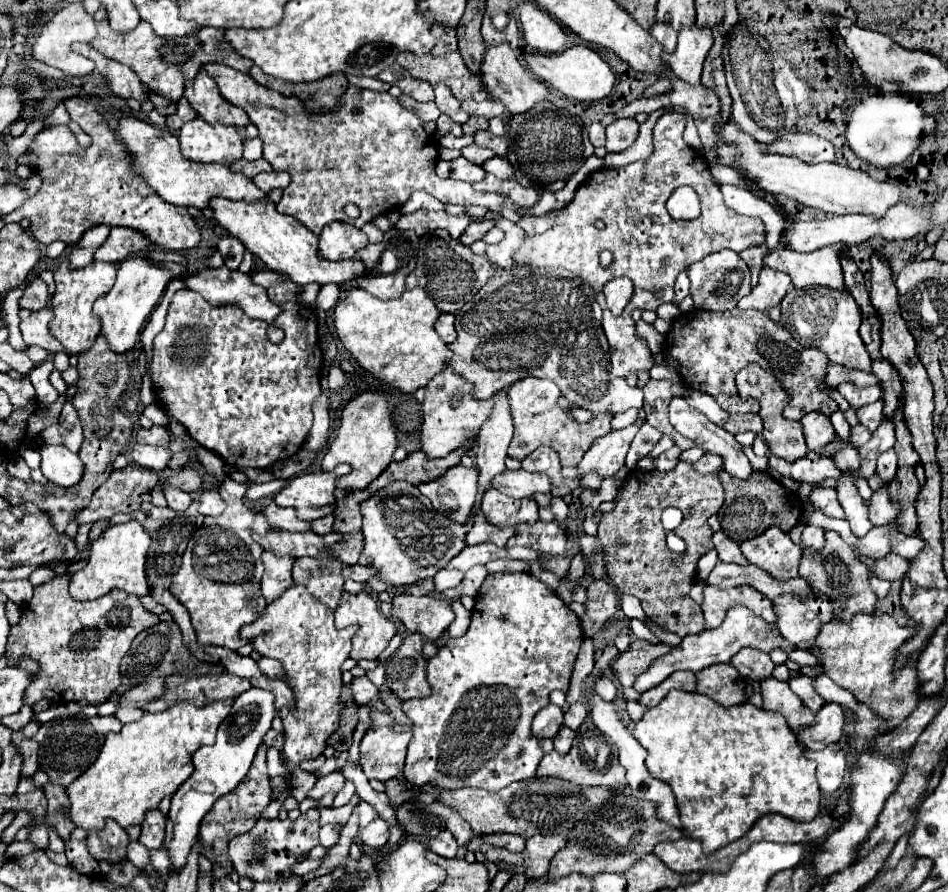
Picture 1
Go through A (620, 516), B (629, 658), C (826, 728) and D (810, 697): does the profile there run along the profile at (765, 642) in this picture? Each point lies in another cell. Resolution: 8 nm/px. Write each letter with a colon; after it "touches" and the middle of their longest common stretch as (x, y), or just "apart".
A: touches (694, 633)
B: touches (649, 666)
C: apart
D: apart

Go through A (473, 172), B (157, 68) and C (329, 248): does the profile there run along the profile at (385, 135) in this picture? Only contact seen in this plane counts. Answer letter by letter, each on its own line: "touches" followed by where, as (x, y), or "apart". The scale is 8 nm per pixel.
A: touches (461, 180)
B: touches (226, 66)
C: touches (340, 222)

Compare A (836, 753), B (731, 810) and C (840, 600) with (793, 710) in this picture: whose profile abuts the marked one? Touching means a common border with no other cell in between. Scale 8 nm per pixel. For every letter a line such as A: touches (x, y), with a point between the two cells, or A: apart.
A: apart
B: touches (782, 716)
C: apart

